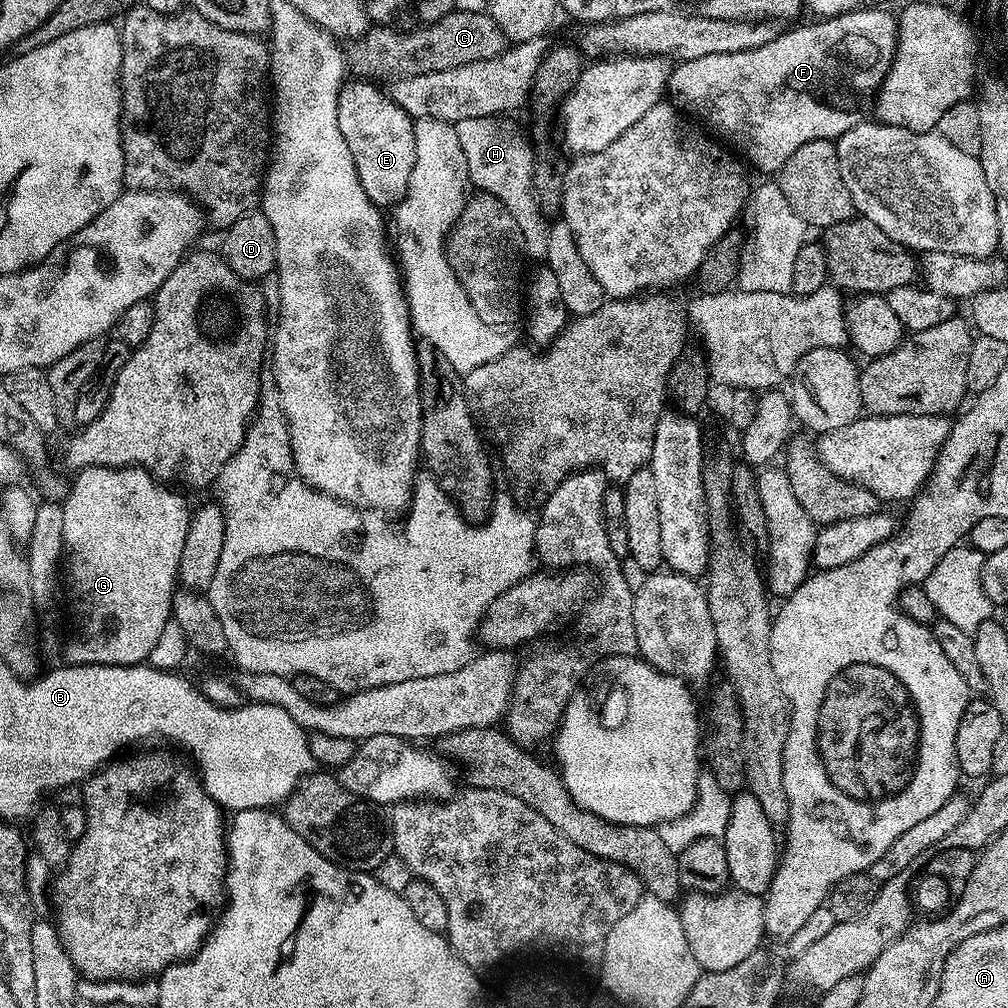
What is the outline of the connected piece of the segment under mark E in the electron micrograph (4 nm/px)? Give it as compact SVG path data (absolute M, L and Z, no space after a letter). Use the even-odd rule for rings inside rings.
M364 78L349 79L338 94L338 130L342 130L342 138L346 138L346 146L350 146L350 158L354 158L358 182L362 182L366 198L377 208L387 210L408 195L410 174L414 170L414 121L394 103L385 89L383 92L380 88L383 87Z

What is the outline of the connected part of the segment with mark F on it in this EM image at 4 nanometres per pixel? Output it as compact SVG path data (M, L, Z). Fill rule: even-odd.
M861 6L854 12L844 12L841 16L820 18L815 22L817 24L804 24L801 28L794 28L790 32L784 33L783 31L775 39L768 42L766 46L758 46L755 50L742 50L738 54L706 54L706 58L679 61L668 74L667 95L670 97L671 103L675 104L681 113L687 114L689 117L697 116L697 118L692 118L699 121L705 129L713 128L713 130L708 130L715 133L721 141L731 145L745 161L752 160L753 166L758 171L772 172L772 174L779 173L780 169L784 167L784 163L790 158L790 154L794 154L794 150L798 150L798 146L806 146L806 142L814 142L815 140L831 140L834 142L839 136L846 134L846 130L865 123L867 116L864 115L867 112L869 115L873 111L876 94L890 70L892 59L896 53L897 17L893 13L891 16L890 13L883 12L880 8Z

